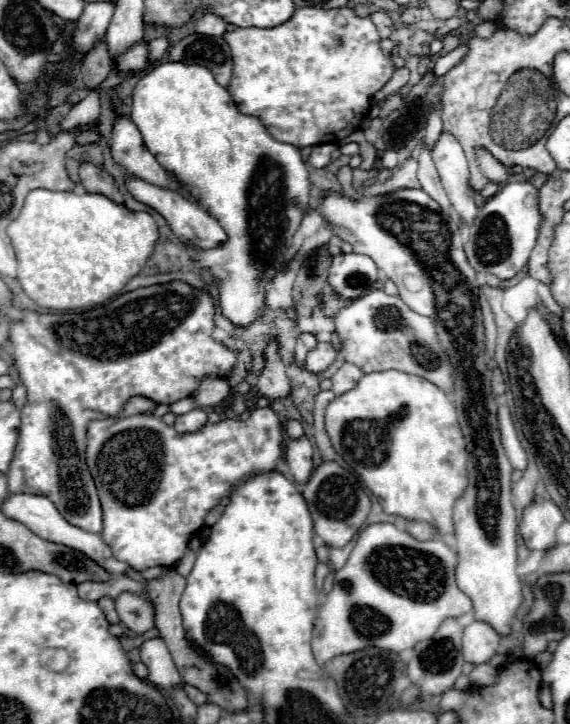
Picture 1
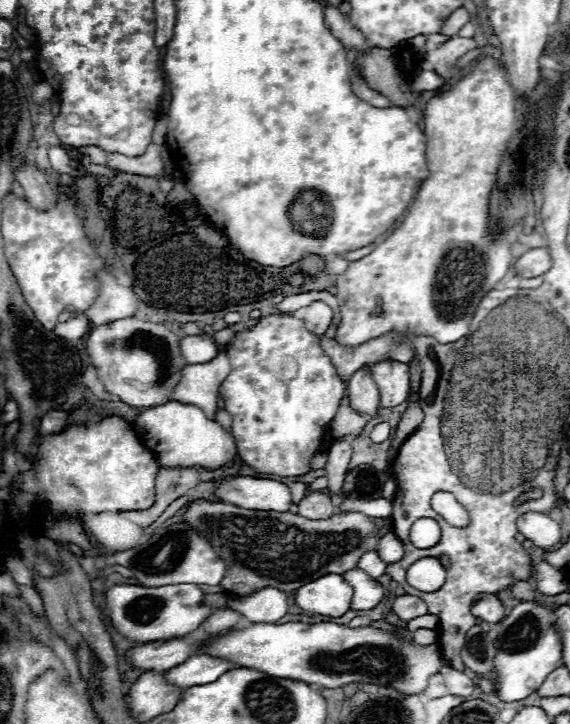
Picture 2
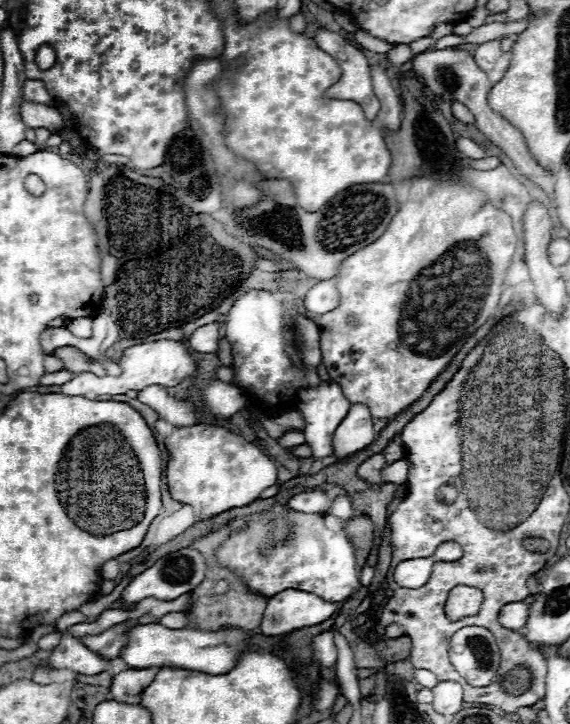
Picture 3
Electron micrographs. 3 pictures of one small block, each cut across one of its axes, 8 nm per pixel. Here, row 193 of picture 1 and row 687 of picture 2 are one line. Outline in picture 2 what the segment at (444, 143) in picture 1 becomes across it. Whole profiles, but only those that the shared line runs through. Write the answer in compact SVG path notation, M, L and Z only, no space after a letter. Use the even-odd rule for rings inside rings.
M444 666L444 668L440 668L440 674L444 676L444 684L446 684L450 694L468 698L474 692L474 682L464 672L458 672L458 670L450 668L450 666Z

